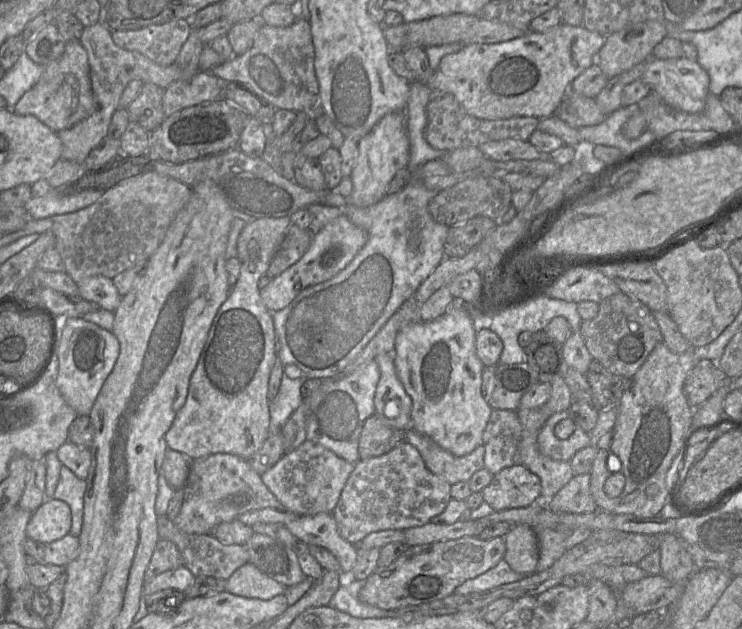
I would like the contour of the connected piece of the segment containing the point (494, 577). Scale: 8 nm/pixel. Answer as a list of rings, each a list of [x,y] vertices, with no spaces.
[[[502,559],[496,566],[485,573],[466,580],[459,585],[453,594],[467,595],[476,592],[485,592],[503,584],[511,583],[522,579],[525,575],[514,572],[508,563]]]

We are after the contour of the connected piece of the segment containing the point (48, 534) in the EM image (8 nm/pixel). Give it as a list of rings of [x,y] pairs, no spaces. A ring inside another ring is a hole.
[[[46,499],[32,513],[26,536],[43,544],[50,544],[70,534],[72,514],[69,505],[58,499]]]

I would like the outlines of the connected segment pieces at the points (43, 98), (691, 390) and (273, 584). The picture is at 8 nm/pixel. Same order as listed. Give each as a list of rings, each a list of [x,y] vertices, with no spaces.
[[[78,40],[66,42],[63,54],[43,67],[39,81],[28,90],[16,103],[13,111],[18,115],[32,115],[55,133],[71,128],[92,115],[96,109],[90,81],[90,68],[87,52]]]
[[[701,357],[689,373],[683,386],[683,392],[689,405],[696,408],[705,402],[725,380],[726,375],[720,369],[718,361]]]
[[[248,562],[238,568],[226,581],[226,591],[246,598],[269,600],[285,594],[287,587]]]

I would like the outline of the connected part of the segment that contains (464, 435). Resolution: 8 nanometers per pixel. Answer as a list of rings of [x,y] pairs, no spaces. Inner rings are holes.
[[[453,300],[441,317],[430,322],[419,322],[402,329],[396,336],[394,365],[396,374],[412,400],[411,428],[429,437],[437,445],[455,456],[465,456],[482,444],[482,436],[492,408],[482,394],[483,363],[476,355],[476,330],[473,312],[480,315],[475,305],[470,308],[462,301]]]

